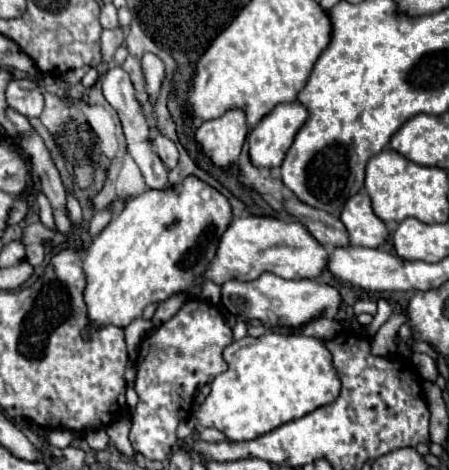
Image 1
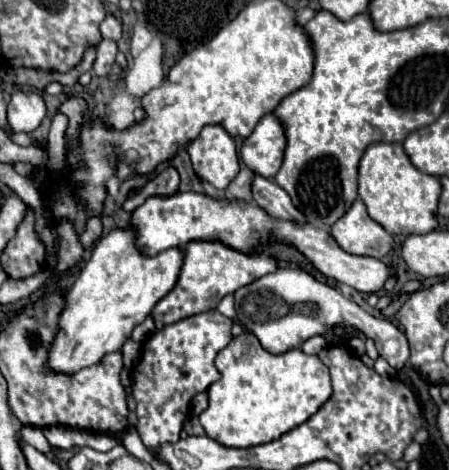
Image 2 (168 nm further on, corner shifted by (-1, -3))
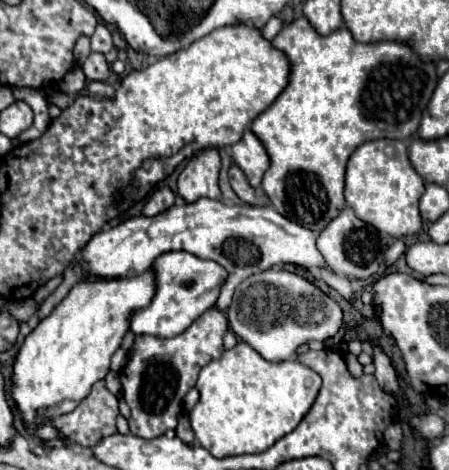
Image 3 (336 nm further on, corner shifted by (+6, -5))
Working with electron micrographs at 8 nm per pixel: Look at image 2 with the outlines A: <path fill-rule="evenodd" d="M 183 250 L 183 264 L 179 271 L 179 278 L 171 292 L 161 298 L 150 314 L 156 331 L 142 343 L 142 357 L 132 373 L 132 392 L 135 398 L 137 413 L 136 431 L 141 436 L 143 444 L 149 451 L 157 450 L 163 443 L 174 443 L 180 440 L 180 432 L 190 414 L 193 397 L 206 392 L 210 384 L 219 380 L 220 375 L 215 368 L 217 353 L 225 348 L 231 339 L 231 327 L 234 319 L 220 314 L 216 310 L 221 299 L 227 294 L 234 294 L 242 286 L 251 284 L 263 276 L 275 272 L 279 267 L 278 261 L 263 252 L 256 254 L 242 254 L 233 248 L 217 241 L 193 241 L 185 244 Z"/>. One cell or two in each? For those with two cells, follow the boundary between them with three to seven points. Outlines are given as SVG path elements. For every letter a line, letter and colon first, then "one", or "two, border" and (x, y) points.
A: two, border (215, 309), (190, 315), (156, 329)

